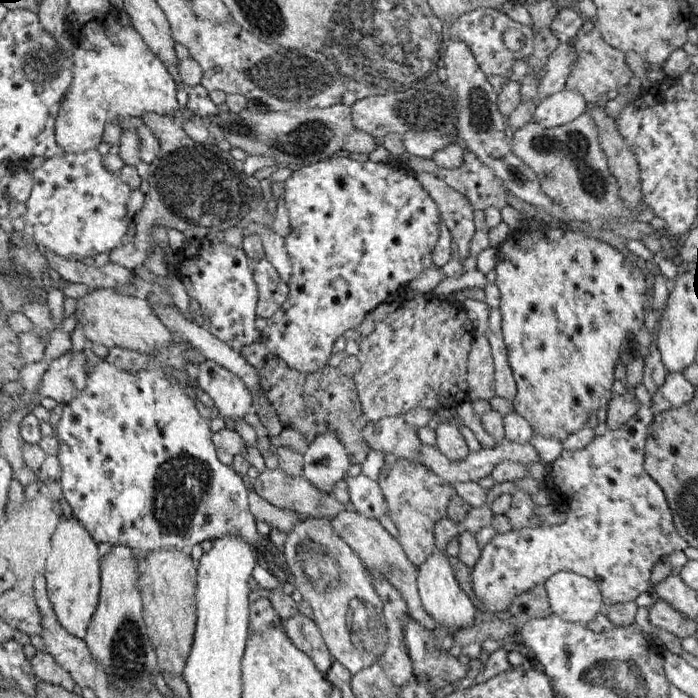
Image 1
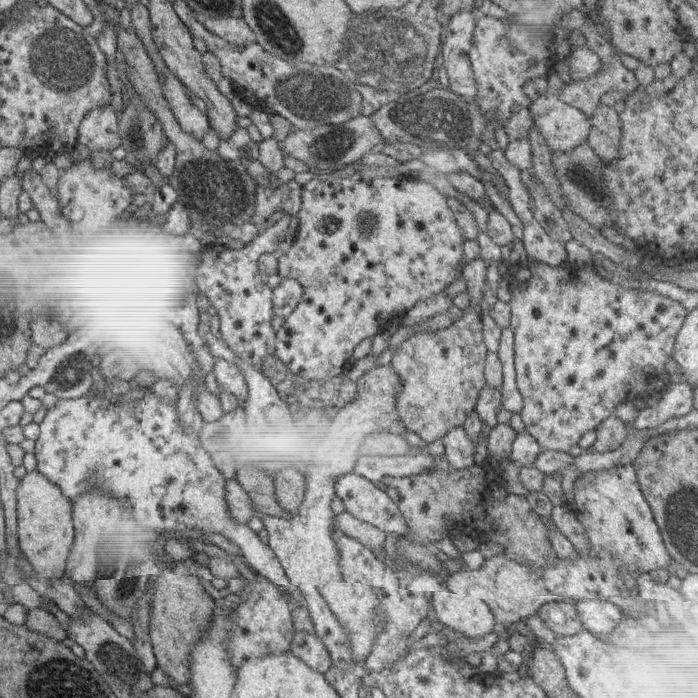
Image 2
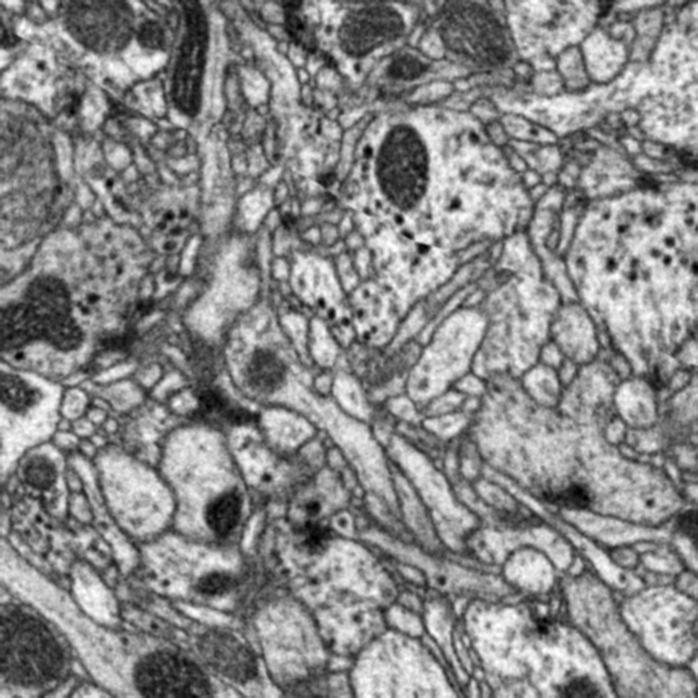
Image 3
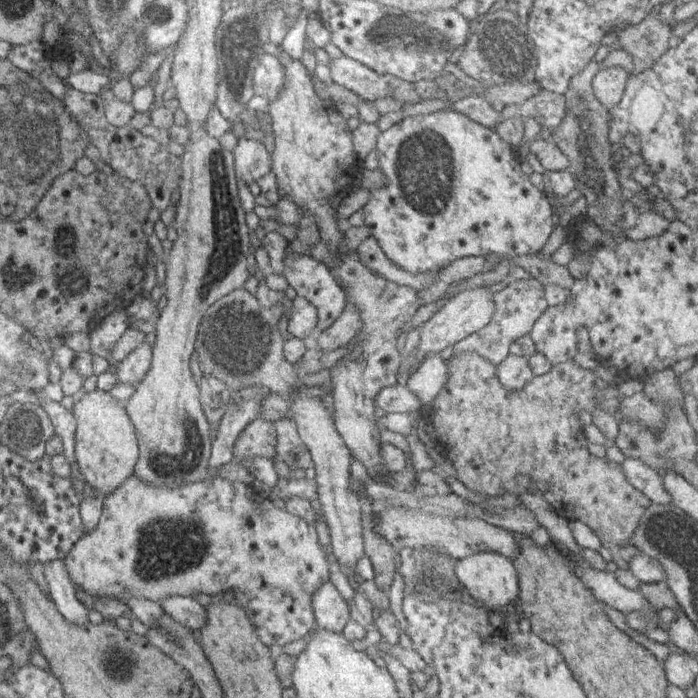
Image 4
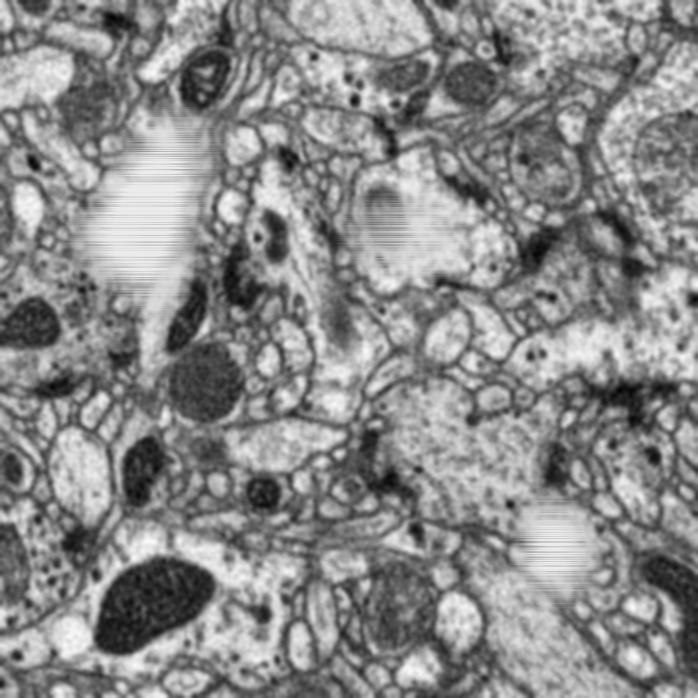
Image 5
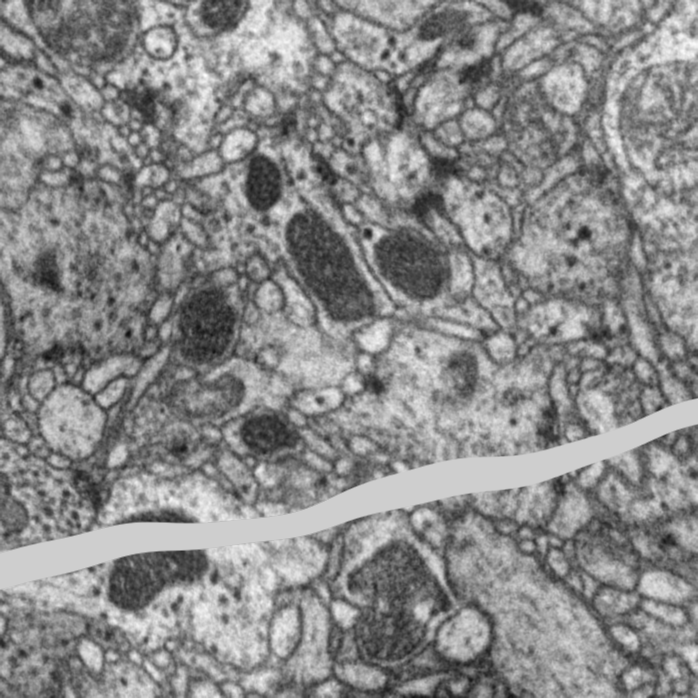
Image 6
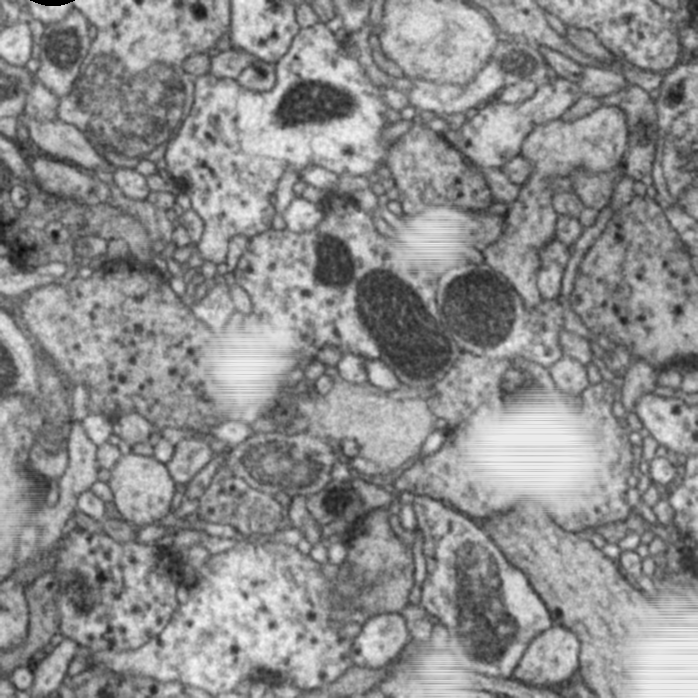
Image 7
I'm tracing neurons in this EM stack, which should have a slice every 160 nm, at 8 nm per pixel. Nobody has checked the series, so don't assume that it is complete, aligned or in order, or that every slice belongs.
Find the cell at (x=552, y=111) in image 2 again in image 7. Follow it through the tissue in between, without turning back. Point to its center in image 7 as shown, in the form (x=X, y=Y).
(x=595, y=144)

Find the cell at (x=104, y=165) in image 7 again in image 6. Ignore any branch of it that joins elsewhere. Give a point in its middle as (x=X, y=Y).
(x=16, y=45)

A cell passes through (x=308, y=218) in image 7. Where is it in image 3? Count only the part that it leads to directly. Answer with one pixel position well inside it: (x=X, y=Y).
(x=256, y=203)

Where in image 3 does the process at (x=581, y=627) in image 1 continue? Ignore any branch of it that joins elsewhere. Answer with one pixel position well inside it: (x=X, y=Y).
(x=663, y=619)

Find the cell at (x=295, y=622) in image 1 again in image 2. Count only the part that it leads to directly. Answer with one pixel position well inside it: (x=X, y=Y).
(x=307, y=645)

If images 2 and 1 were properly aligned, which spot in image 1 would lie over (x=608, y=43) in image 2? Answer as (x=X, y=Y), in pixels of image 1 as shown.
(x=594, y=31)

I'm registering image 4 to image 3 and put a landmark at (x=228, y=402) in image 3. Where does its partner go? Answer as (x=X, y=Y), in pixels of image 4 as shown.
(x=196, y=364)

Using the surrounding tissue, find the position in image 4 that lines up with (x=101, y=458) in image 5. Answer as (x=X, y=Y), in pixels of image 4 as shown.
(x=124, y=413)

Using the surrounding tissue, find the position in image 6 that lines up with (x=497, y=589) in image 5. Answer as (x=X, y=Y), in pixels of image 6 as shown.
(x=506, y=582)

